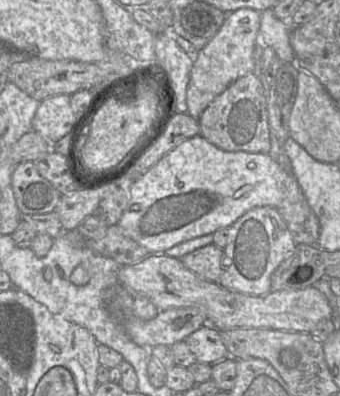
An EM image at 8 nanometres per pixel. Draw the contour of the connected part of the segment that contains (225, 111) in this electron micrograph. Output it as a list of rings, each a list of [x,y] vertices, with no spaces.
[[[249,73],[232,82],[202,112],[199,117],[200,135],[225,151],[266,153],[271,149],[267,99],[257,73]]]

